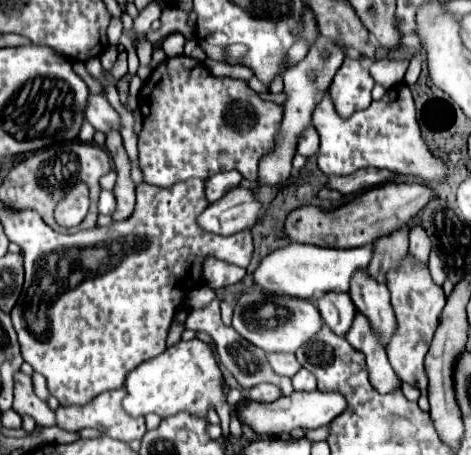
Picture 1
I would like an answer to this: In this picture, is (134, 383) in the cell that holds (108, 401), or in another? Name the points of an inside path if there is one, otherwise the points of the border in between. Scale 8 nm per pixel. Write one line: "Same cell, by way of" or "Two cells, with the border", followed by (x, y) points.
Two cells, with the border (124, 387), (126, 394), (121, 404), (123, 411), (133, 418), (144, 417)

